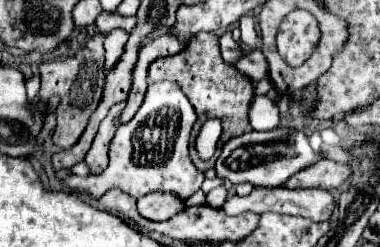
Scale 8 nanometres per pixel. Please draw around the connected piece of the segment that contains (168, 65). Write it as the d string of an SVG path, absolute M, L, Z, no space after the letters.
M208 32L194 34L190 40L190 46L186 50L174 54L174 56L168 56L168 58L154 60L150 64L148 76L154 82L156 80L178 82L182 92L186 92L188 100L192 102L192 106L198 114L198 122L194 124L192 142L196 140L204 122L210 118L218 118L222 122L220 142L226 142L230 136L238 136L238 134L252 130L252 126L248 122L248 108L250 108L250 102L254 98L252 82L250 82L250 78L242 76L236 68L226 66L226 62L222 62L216 34L208 34Z

